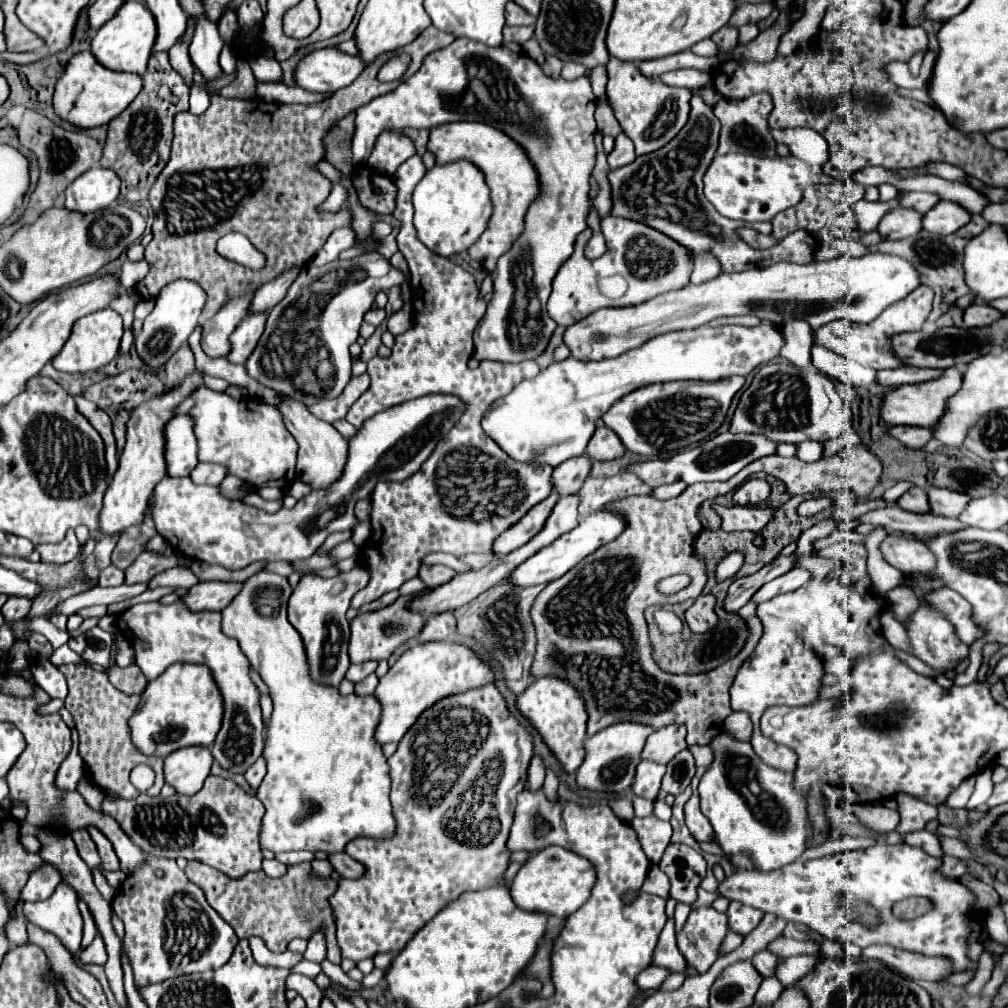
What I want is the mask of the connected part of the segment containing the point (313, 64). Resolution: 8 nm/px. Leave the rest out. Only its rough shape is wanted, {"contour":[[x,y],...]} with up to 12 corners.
{"contour":[[326,47],[298,61],[294,81],[310,93],[350,85],[364,65]]}

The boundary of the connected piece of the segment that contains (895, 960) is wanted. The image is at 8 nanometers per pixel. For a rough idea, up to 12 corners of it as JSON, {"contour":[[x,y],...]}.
{"contour":[[870,945],[878,959],[912,981],[952,975],[948,957],[928,957],[892,945]]}

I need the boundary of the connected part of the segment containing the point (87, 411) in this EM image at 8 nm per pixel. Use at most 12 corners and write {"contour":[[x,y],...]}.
{"contour":[[82,395],[76,409],[92,423],[104,441],[106,475],[118,465],[110,417]]}

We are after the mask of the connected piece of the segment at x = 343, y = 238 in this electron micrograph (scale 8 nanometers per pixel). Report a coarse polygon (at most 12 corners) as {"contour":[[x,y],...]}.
{"contour":[[336,229],[314,255],[312,265],[334,261],[356,243],[354,229]]}

